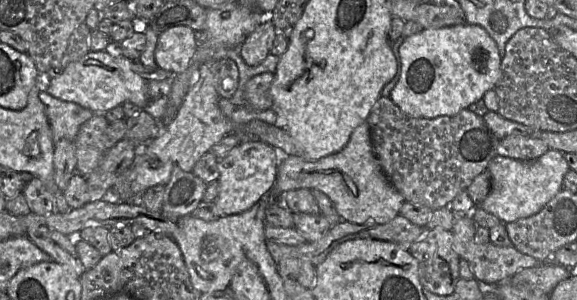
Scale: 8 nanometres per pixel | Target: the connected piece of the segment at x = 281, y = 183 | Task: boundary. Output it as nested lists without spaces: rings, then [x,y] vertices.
[[[367,120],[353,130],[348,143],[339,152],[318,160],[308,160],[302,156],[290,155],[280,161],[278,163],[277,176],[274,185],[278,191],[278,198],[281,193],[294,189],[307,188],[310,190],[320,190],[332,201],[342,220],[355,224],[387,223],[400,214],[400,208],[405,202],[404,197],[387,179],[375,157],[370,127]]]

